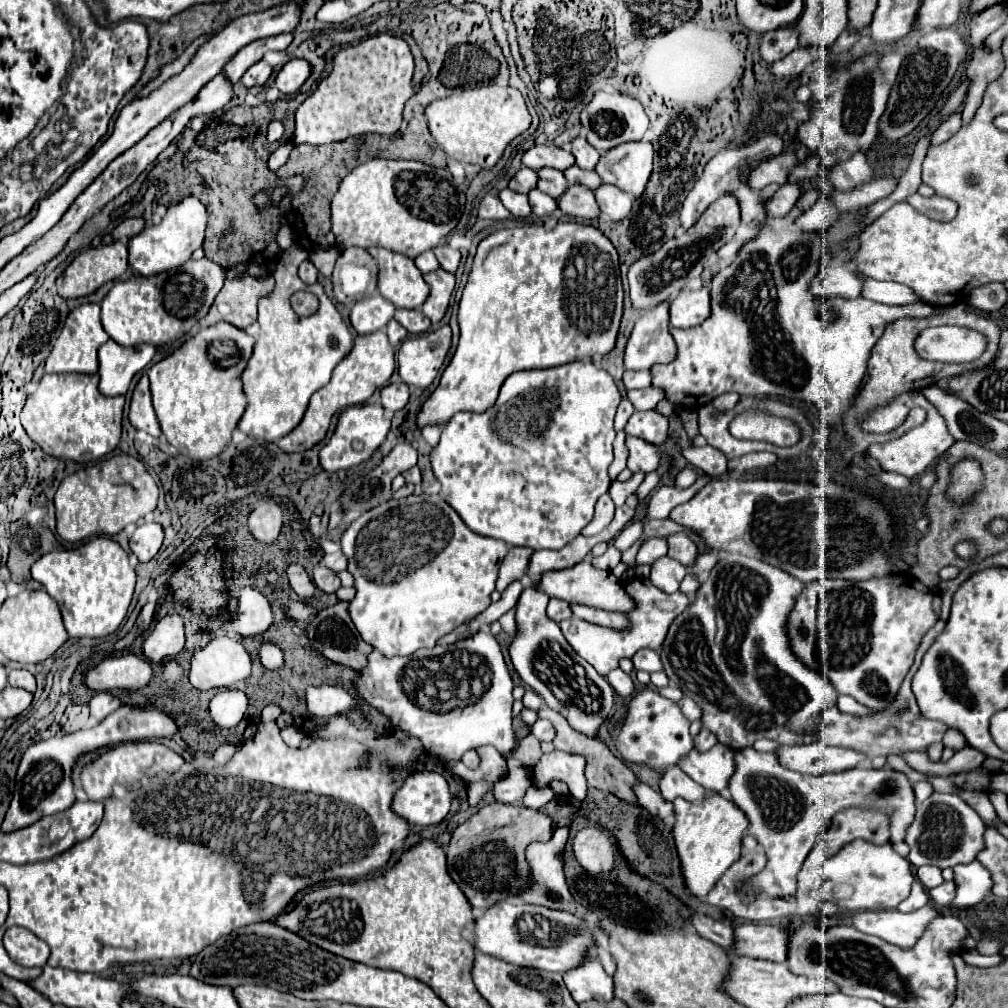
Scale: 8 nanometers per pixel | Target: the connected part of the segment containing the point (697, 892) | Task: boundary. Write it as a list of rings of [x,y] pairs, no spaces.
[[[708,792],[702,802],[688,802],[684,798],[676,798],[674,818],[674,840],[676,850],[680,852],[678,856],[682,862],[686,886],[694,896],[706,898],[718,878],[728,870],[728,866],[740,858],[742,834],[748,828],[748,818],[738,806],[734,806],[732,800],[716,792]]]

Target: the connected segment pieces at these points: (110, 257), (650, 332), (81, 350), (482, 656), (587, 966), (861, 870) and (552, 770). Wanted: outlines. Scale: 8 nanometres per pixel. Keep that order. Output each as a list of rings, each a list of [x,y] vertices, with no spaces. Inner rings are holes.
[[[112,242],[108,246],[84,250],[64,270],[64,274],[62,274],[62,288],[58,288],[58,294],[62,298],[88,296],[88,294],[96,292],[108,280],[118,280],[126,272],[126,268],[128,268],[128,252],[126,252],[126,244],[124,242]]]
[[[668,302],[654,306],[654,310],[644,310],[626,344],[624,368],[644,370],[654,364],[668,364],[676,358],[676,344],[670,334]]]
[[[82,304],[74,308],[66,322],[64,328],[50,352],[50,356],[45,361],[46,373],[96,373],[98,370],[98,348],[108,340],[110,336],[104,332],[100,324],[100,306],[98,304]]]
[[[480,630],[478,634],[456,644],[436,644],[432,650],[416,650],[412,656],[384,658],[372,650],[372,654],[368,654],[368,666],[364,666],[364,670],[358,670],[354,686],[366,704],[388,716],[396,730],[420,738],[430,754],[442,754],[452,760],[460,760],[466,750],[494,746],[504,756],[518,746],[518,738],[512,730],[514,682],[506,668],[500,644],[490,632]]]
[[[592,958],[564,974],[564,982],[578,1004],[589,1000],[608,1002],[614,998],[614,982],[610,978],[598,958]]]
[[[866,840],[848,842],[836,856],[824,862],[824,884],[818,900],[836,902],[842,910],[892,910],[908,898],[914,882],[912,864],[896,854],[890,844],[874,846]]]
[[[558,750],[542,754],[540,762],[534,766],[534,784],[546,786],[554,778],[564,780],[570,786],[570,794],[582,802],[587,794],[584,766],[586,758],[582,754],[568,754]]]

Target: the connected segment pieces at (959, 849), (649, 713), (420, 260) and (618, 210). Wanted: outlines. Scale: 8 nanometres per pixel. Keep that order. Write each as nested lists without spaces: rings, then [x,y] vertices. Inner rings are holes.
[[[932,792],[930,798],[916,806],[916,816],[906,830],[904,842],[910,846],[908,860],[918,868],[924,864],[934,864],[938,868],[948,868],[956,864],[968,864],[984,848],[984,822],[982,818],[958,796]]]
[[[646,686],[644,690],[636,692],[628,702],[626,720],[616,738],[616,746],[626,762],[638,762],[650,768],[666,770],[670,766],[678,766],[680,756],[692,750],[692,736],[688,728],[690,722],[684,718],[678,704],[660,696],[656,688]]]
[[[428,250],[428,252],[420,254],[414,262],[416,262],[416,266],[422,270],[422,274],[426,274],[426,272],[432,272],[432,270],[438,270],[438,268],[440,268],[432,250]]]
[[[602,184],[596,192],[596,202],[602,210],[602,214],[610,216],[614,222],[620,222],[624,216],[628,216],[628,210],[632,208],[632,196],[622,192],[616,186]]]

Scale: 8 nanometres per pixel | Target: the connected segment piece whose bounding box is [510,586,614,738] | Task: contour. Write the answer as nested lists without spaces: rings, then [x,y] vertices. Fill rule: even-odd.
[[[526,586],[524,592],[520,594],[520,600],[516,604],[516,622],[518,622],[518,632],[512,640],[510,646],[510,658],[512,664],[516,668],[516,672],[520,674],[520,678],[538,694],[542,696],[542,700],[546,702],[546,706],[550,706],[552,710],[556,710],[558,714],[562,714],[568,724],[578,730],[580,734],[586,734],[590,738],[598,738],[598,732],[602,728],[602,724],[612,716],[612,708],[614,708],[614,688],[608,684],[608,680],[604,676],[600,676],[584,658],[580,658],[570,644],[566,642],[566,638],[560,632],[560,626],[550,620],[546,616],[546,604],[548,604],[548,596],[542,590],[536,590],[532,586]]]

